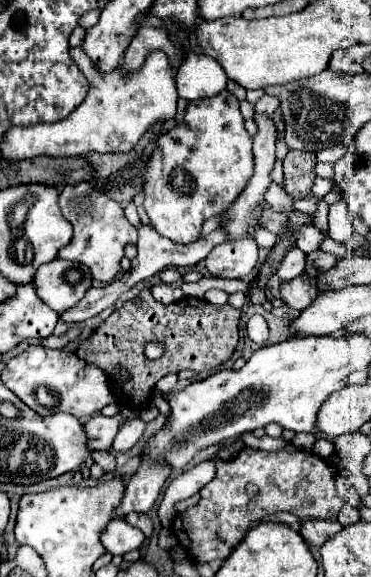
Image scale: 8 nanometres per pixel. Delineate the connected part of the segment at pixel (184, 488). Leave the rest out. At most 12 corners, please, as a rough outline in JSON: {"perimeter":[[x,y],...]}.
{"perimeter":[[203,461],[173,477],[158,509],[164,528],[177,516],[177,501],[195,495],[215,477]]}

